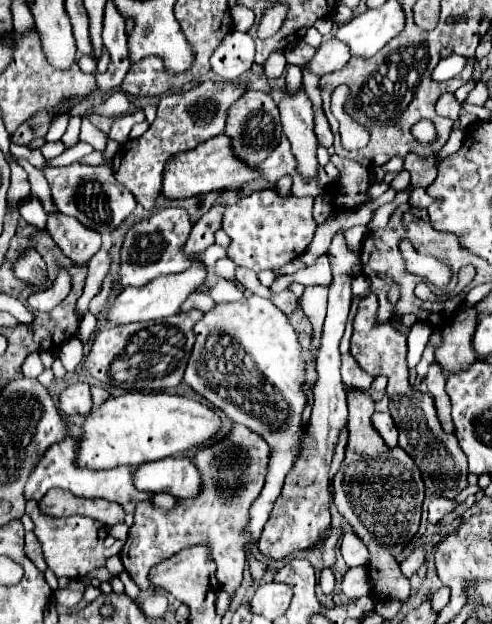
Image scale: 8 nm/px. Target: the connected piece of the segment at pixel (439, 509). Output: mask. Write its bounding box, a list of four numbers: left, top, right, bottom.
[429,497,457,523]

